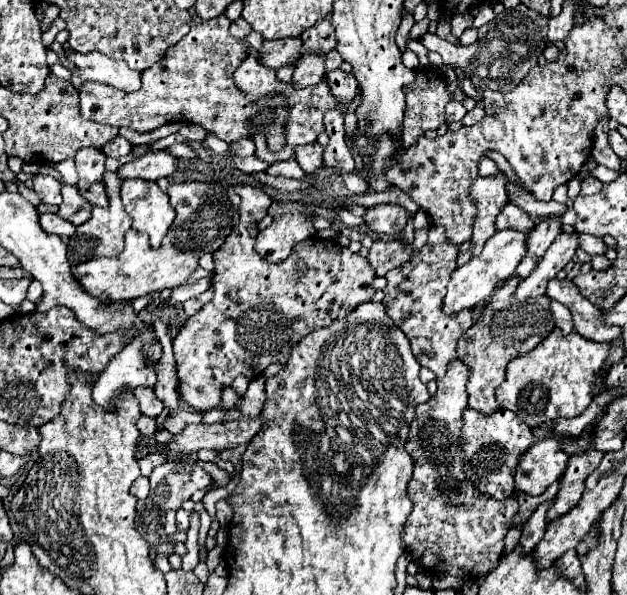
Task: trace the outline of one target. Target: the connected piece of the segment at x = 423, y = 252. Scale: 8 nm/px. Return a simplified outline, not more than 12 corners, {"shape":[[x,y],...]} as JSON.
{"shape":[[442,226],[386,274],[384,302],[438,380],[472,313],[442,312],[460,246]]}

